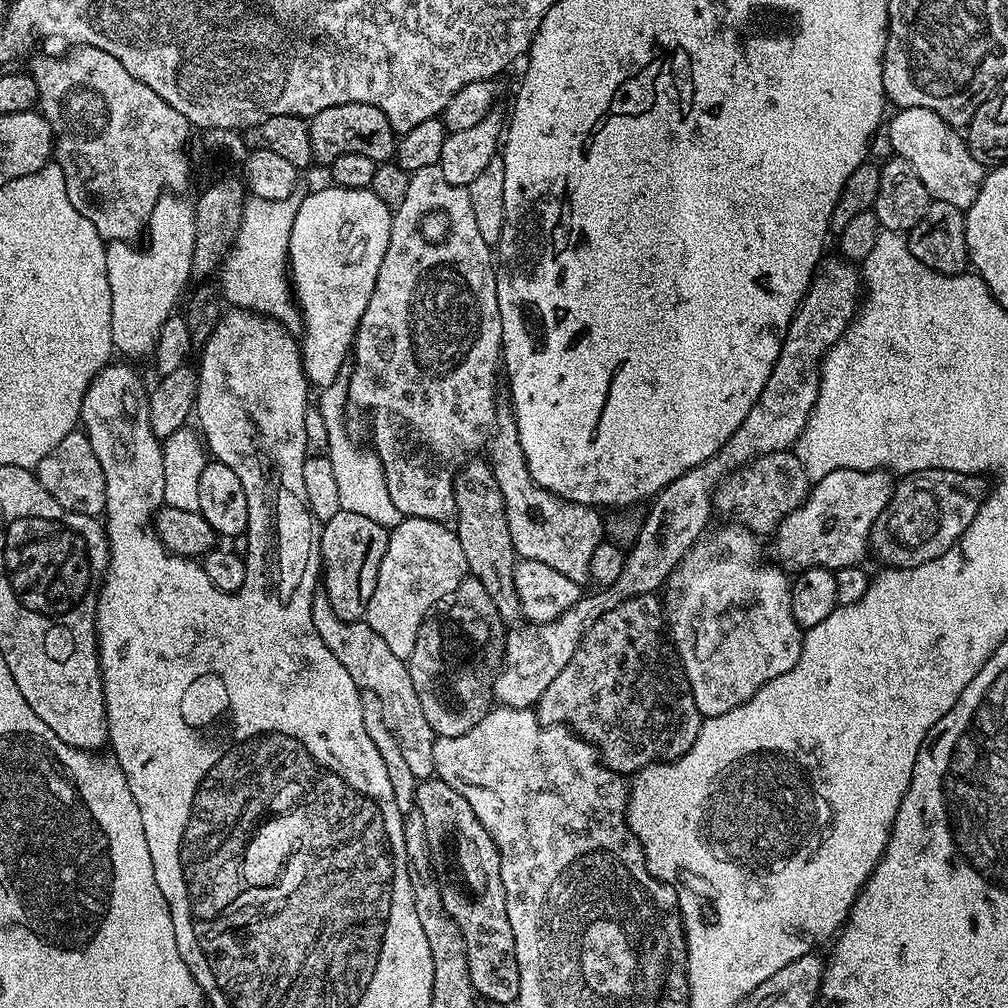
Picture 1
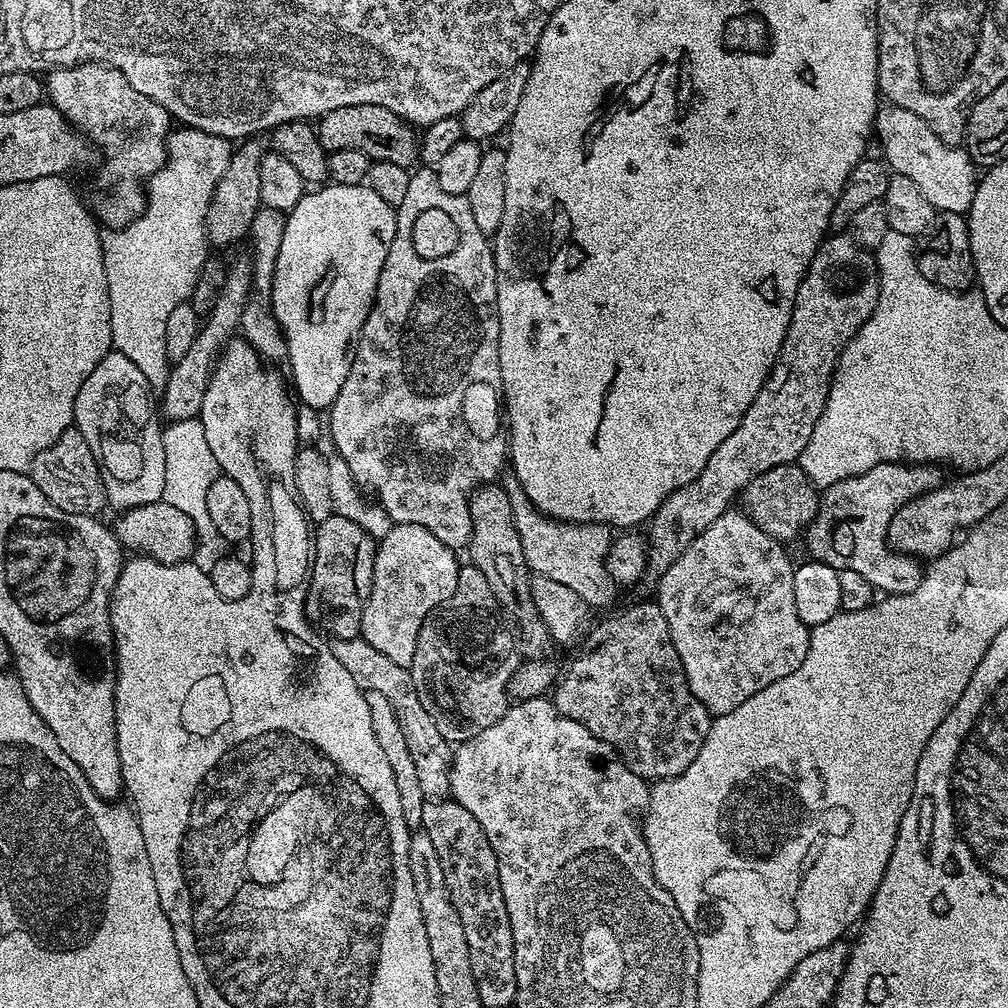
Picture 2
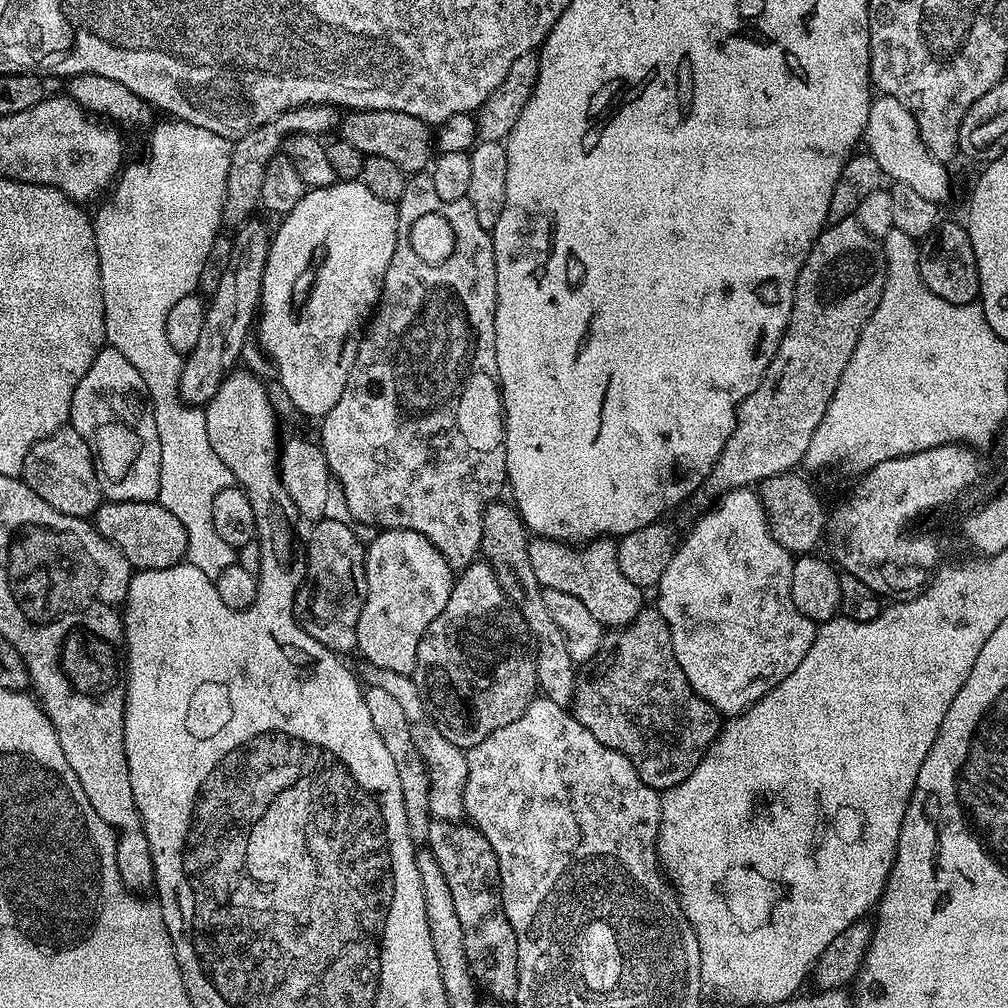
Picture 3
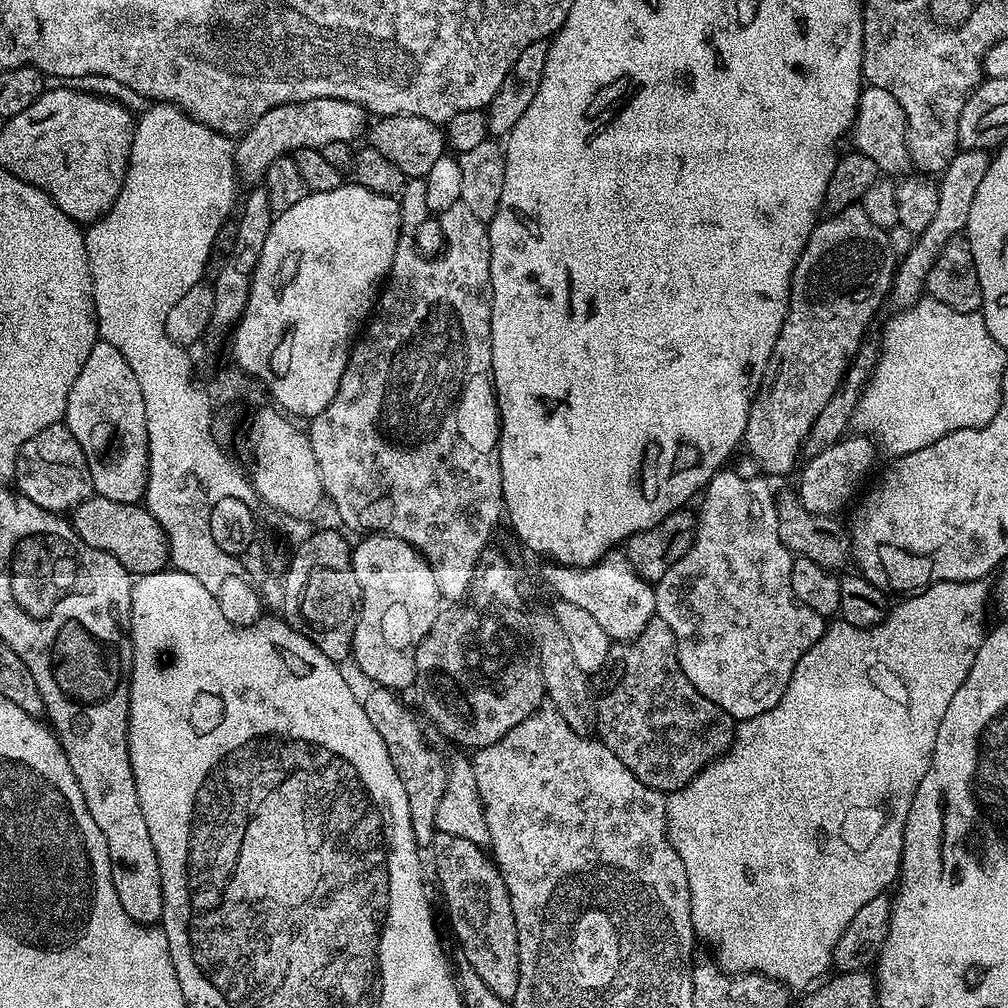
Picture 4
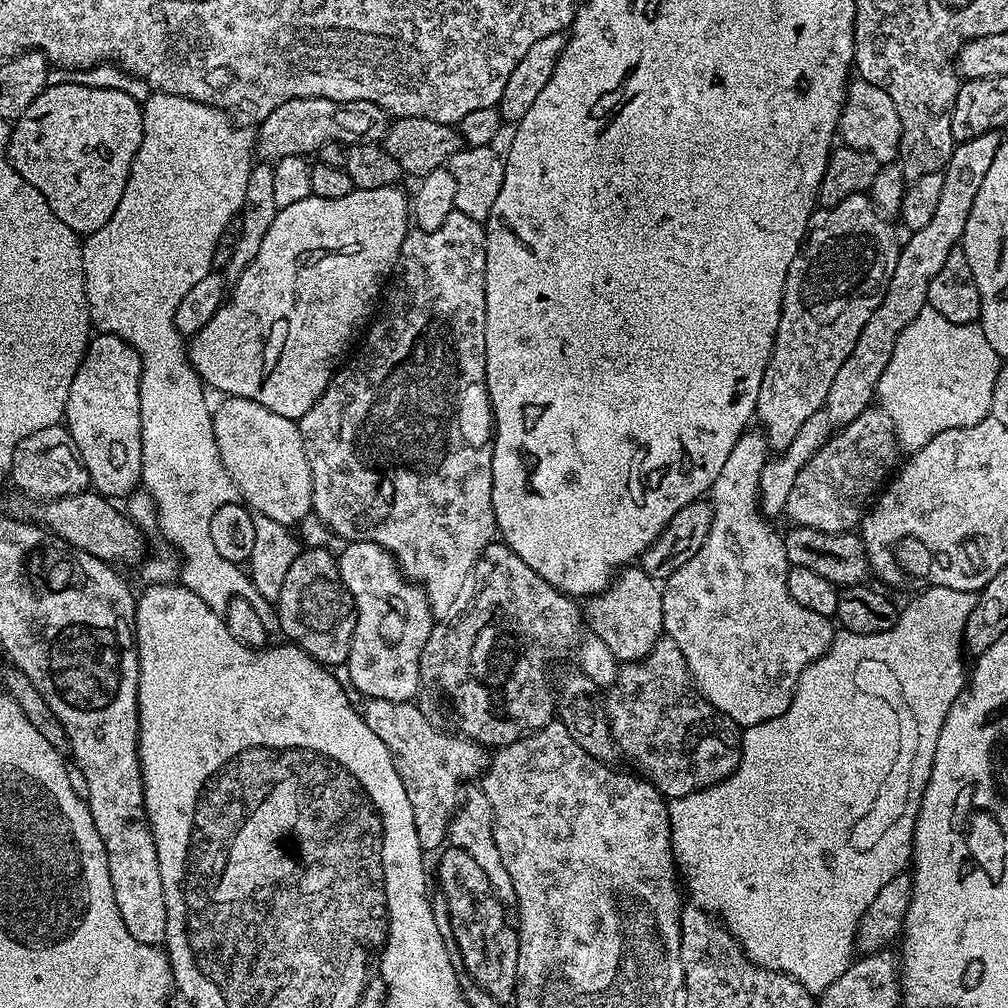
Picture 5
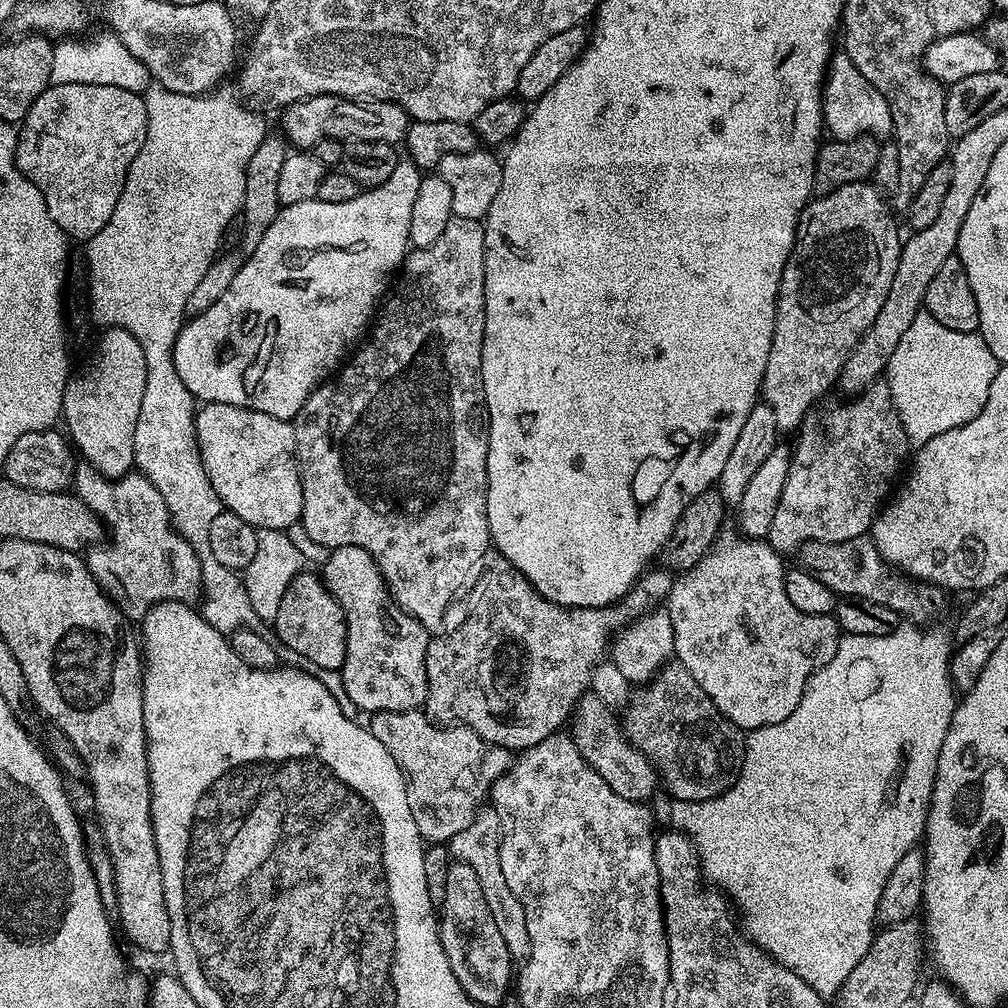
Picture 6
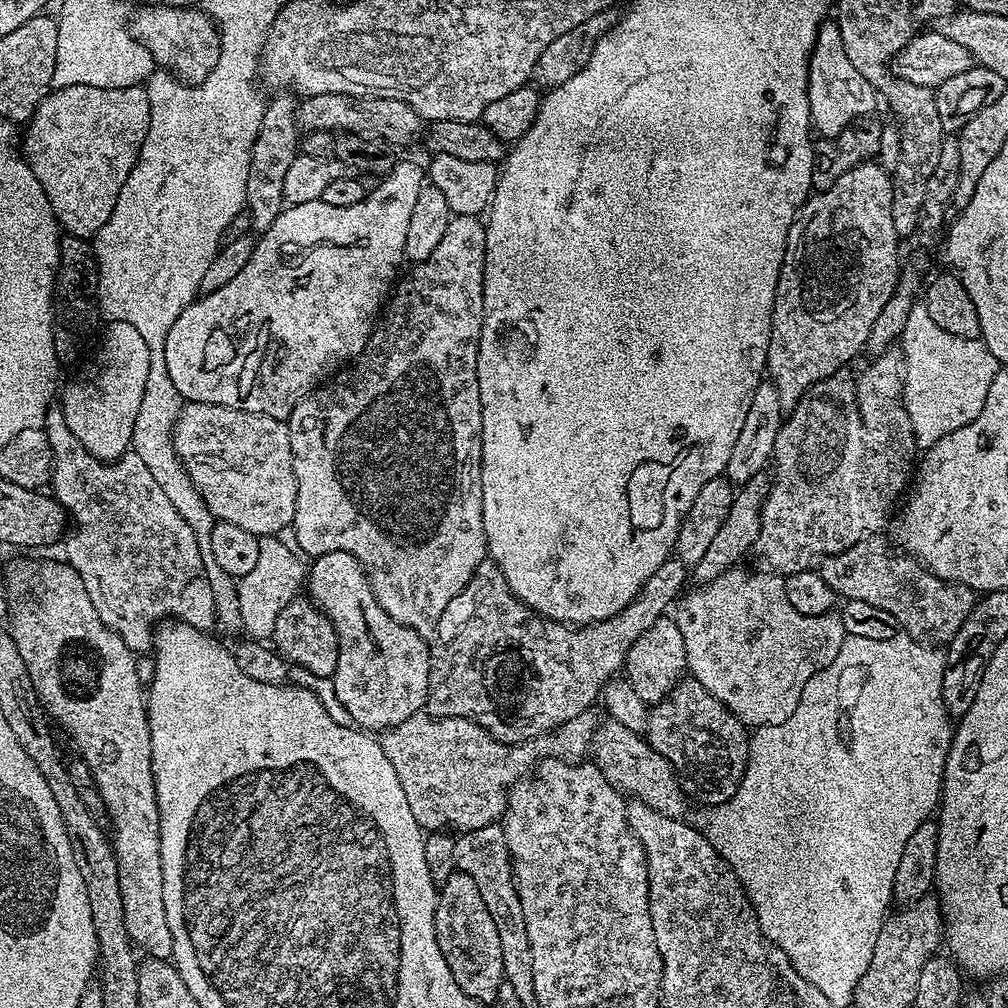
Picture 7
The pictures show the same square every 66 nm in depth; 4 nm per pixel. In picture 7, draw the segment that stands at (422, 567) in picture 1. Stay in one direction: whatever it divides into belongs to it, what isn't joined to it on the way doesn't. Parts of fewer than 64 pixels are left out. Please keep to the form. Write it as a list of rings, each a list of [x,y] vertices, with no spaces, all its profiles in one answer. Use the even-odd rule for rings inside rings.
[[[334,551],[322,554],[311,561],[306,572],[306,592],[313,604],[322,609],[330,618],[338,634],[338,666],[331,679],[337,697],[350,712],[353,725],[372,734],[380,734],[389,728],[406,722],[406,718],[417,715],[428,702],[428,679],[430,678],[429,641],[420,636],[410,626],[402,626],[378,606],[368,573],[352,554]]]

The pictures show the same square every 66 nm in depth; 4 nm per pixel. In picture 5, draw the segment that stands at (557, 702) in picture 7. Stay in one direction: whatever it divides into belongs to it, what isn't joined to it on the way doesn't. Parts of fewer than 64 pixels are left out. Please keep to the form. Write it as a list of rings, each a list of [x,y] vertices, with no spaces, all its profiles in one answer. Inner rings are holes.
[[[488,544],[482,558],[485,563],[492,563],[492,569],[483,577],[488,588],[478,588],[480,608],[476,608],[476,616],[488,616],[492,624],[500,624],[500,644],[504,644],[504,648],[516,648],[516,652],[504,652],[504,656],[512,656],[504,668],[420,668],[418,707],[432,727],[495,750],[553,723],[554,688],[551,683],[548,685],[548,663],[577,647],[582,636],[582,608],[573,597],[565,596],[550,586],[546,578],[530,570],[508,544]]]

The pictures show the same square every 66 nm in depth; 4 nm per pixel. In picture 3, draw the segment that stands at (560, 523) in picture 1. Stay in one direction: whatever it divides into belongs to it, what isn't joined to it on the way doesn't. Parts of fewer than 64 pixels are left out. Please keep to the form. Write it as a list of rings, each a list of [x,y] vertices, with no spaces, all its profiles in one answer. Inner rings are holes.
[[[532,538],[528,542],[530,566],[541,588],[573,595],[605,629],[615,630],[631,624],[646,604],[642,589],[618,570],[616,545],[612,538],[597,538],[583,546]]]

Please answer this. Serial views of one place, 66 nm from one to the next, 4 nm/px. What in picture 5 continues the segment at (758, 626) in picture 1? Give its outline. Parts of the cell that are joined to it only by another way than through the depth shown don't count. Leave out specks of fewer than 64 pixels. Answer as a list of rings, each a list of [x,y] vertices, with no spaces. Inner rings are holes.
[[[745,430],[738,438],[738,442],[734,442],[734,450],[730,450],[730,458],[726,458],[726,463],[722,465],[722,470],[718,473],[718,478],[712,483],[710,489],[712,521],[710,522],[710,534],[706,534],[706,542],[702,542],[702,550],[698,550],[698,554],[694,554],[694,558],[690,558],[690,562],[686,562],[686,566],[678,566],[676,572],[670,574],[670,578],[663,581],[662,584],[662,618],[667,639],[678,642],[678,650],[682,650],[682,658],[686,658],[688,672],[692,675],[692,682],[697,690],[723,716],[729,716],[736,725],[744,728],[786,714],[786,710],[794,698],[794,690],[802,670],[806,670],[806,666],[810,666],[819,656],[826,654],[834,635],[834,624],[829,617],[814,614],[814,610],[806,610],[806,606],[798,606],[798,602],[794,602],[794,598],[790,598],[790,590],[786,590],[786,578],[790,565],[784,549],[784,537],[779,531],[776,533],[768,525],[771,523],[760,510],[760,475],[762,474],[762,466],[770,459],[768,437],[764,435],[763,431],[752,431]]]

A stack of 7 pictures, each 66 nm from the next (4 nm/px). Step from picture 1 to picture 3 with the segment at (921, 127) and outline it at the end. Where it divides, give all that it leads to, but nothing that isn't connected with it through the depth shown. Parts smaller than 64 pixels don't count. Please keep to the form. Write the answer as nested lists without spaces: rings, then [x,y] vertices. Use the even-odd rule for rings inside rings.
[[[877,95],[870,106],[870,114],[866,118],[866,130],[863,143],[868,144],[867,151],[878,162],[885,177],[896,184],[904,184],[914,194],[922,194],[922,198],[943,202],[952,192],[952,180],[948,177],[945,161],[935,160],[926,150],[920,137],[916,120],[893,96]]]

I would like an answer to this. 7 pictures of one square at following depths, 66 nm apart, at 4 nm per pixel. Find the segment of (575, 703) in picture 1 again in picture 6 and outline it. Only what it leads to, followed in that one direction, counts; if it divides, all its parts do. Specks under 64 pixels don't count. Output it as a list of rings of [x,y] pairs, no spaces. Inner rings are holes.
[[[665,664],[654,680],[631,697],[624,714],[625,736],[655,766],[659,783],[668,787],[673,801],[698,802],[721,796],[739,778],[745,733],[716,709],[686,666]]]

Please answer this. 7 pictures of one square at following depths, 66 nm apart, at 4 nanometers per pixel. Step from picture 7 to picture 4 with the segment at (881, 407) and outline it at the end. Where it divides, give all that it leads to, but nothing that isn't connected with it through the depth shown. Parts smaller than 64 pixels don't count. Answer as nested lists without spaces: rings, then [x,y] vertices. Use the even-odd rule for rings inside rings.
[[[859,434],[851,440],[839,440],[834,446],[822,450],[822,454],[811,457],[807,461],[804,473],[800,476],[800,492],[798,499],[801,506],[819,516],[836,514],[839,508],[844,508],[852,500],[852,495],[860,488],[864,475],[876,464],[878,448],[867,435]]]

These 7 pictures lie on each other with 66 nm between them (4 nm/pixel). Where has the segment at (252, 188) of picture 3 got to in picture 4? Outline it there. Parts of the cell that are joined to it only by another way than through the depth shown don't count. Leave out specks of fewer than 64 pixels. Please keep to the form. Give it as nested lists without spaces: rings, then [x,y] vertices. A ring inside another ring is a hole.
[[[314,98],[302,102],[290,102],[274,106],[250,130],[239,137],[235,145],[236,175],[248,186],[256,186],[270,170],[270,162],[295,154],[304,148],[321,148],[326,142],[346,142],[352,144],[355,136],[363,137],[370,127],[370,113],[360,104],[346,102],[338,98]]]

